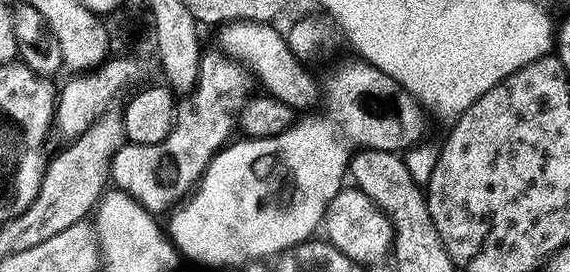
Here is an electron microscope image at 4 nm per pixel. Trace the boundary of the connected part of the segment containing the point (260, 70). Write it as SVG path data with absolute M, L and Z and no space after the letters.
M255 21L224 23L218 29L215 44L222 54L249 70L264 93L275 96L295 112L314 109L321 100L320 83L303 68L304 63L289 48L284 33L275 27L272 23Z

